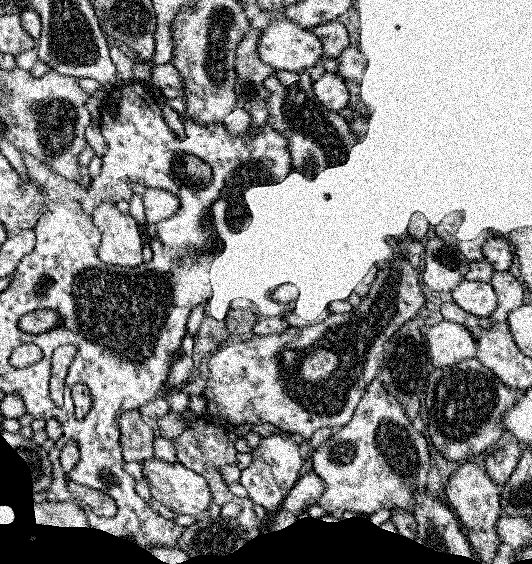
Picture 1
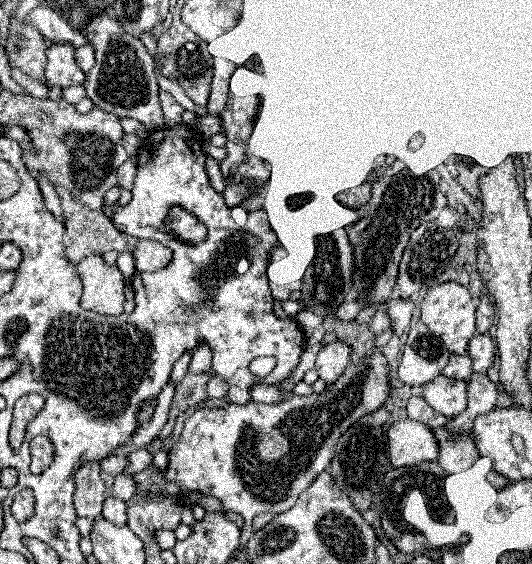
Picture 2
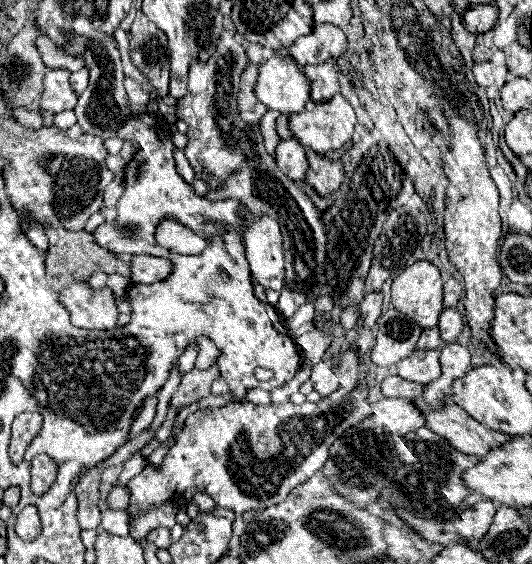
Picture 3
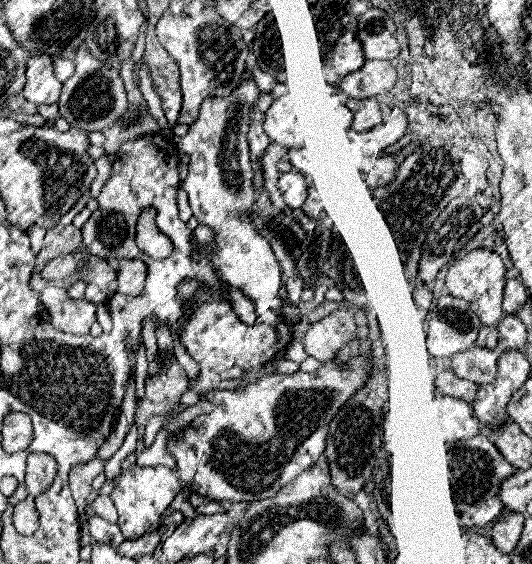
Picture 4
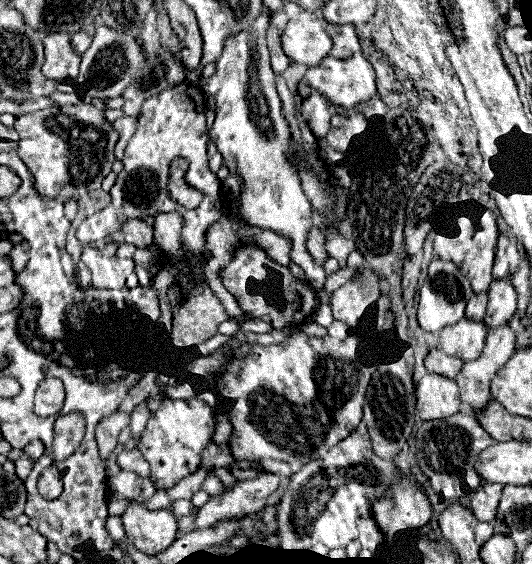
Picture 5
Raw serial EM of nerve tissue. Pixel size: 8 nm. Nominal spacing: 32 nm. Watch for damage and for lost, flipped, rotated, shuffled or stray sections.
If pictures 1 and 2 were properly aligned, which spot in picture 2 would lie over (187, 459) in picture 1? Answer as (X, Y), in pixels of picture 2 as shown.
(133, 520)

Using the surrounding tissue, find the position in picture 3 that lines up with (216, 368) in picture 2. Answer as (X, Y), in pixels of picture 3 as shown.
(219, 369)

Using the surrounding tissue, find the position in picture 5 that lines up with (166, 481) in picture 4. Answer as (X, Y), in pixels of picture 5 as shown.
(203, 416)

